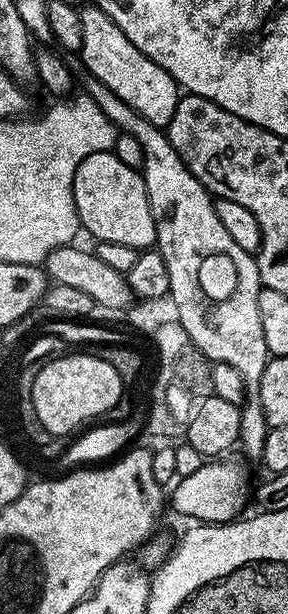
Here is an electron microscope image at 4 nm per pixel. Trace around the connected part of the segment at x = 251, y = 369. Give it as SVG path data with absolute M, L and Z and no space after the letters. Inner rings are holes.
M85 75L83 79L83 91L90 98L94 98L94 102L98 102L98 108L102 110L102 114L106 114L106 118L110 118L110 122L116 129L130 134L130 138L135 138L142 145L144 154L142 175L150 202L150 210L154 214L155 247L166 266L168 296L170 301L172 300L173 306L176 307L175 319L186 330L186 334L190 334L194 346L198 346L198 350L202 350L202 354L207 360L217 364L234 366L234 370L238 370L238 374L242 374L246 403L240 409L242 426L240 427L238 448L239 451L244 451L250 459L259 461L264 454L266 434L269 430L266 414L260 405L260 383L262 382L262 370L266 370L270 353L266 346L266 337L262 335L262 321L258 318L258 294L262 285L255 255L242 250L242 246L238 246L238 242L234 242L234 238L230 238L229 232L222 227L222 222L216 213L212 193L202 186L202 182L198 178L194 178L194 174L182 162L178 150L174 150L174 146L170 142L167 131L154 126L154 122L150 122L150 118L142 118L142 114L138 114L126 102L122 102L122 98L118 98L118 94L114 94L114 90L110 90L105 84L98 82L98 78Z

